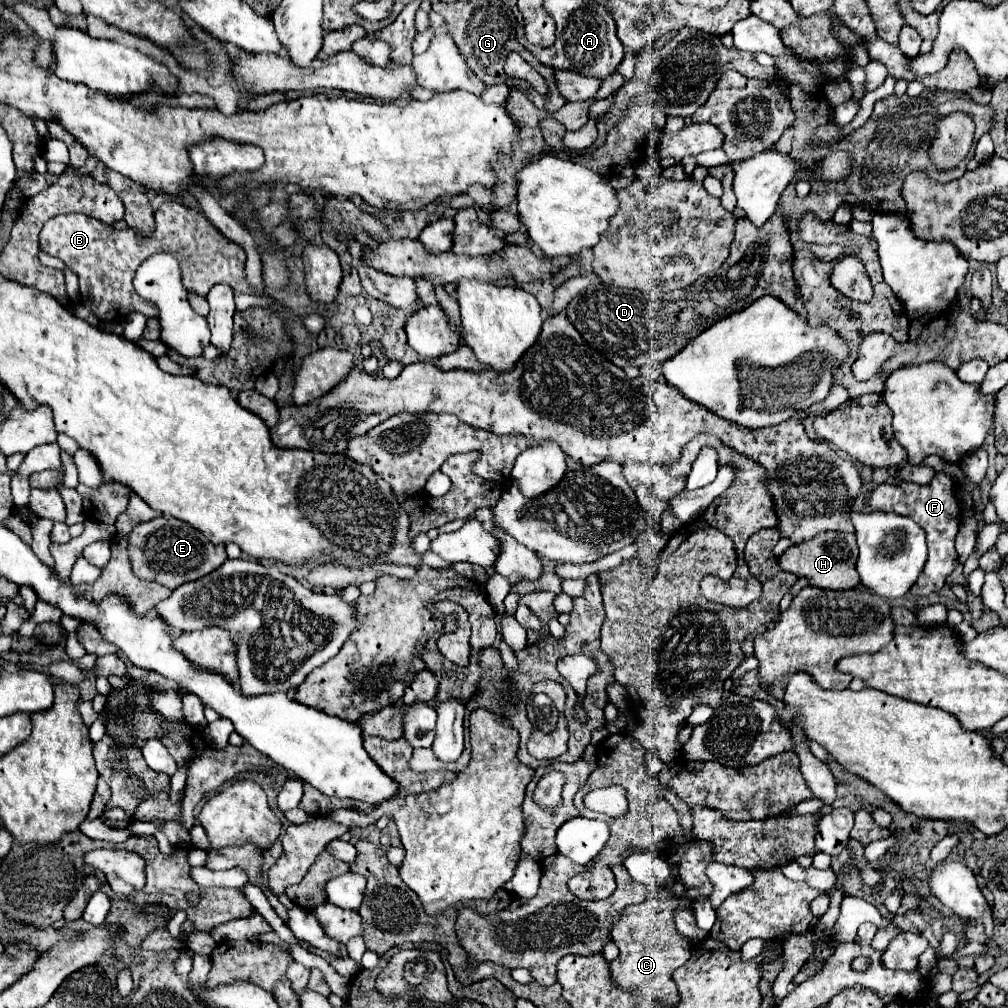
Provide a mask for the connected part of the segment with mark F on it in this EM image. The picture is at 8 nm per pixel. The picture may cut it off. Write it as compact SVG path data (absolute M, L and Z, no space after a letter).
M936 474L932 482L920 486L912 482L900 482L896 486L892 484L880 484L872 490L868 504L874 510L882 512L896 512L900 516L912 518L916 524L920 524L926 532L928 540L928 562L924 572L920 574L918 582L912 586L912 596L930 596L934 592L940 592L944 586L944 580L950 576L950 572L956 566L956 550L954 550L954 538L960 528L960 502L958 502L958 484L946 476L946 474Z

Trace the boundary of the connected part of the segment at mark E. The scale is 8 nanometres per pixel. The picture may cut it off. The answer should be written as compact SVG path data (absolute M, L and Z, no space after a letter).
M160 516L150 522L136 524L128 534L128 554L132 570L140 580L152 580L170 590L184 582L206 576L228 558L224 544L212 544L206 536L202 536L200 530L170 516Z

